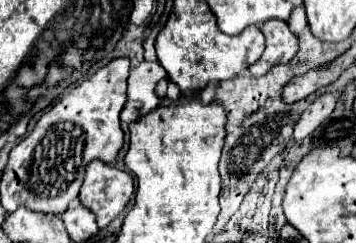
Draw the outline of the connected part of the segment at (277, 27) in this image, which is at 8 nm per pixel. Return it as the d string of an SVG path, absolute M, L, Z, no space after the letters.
M267 20L261 26L261 32L267 38L267 46L265 46L263 56L253 64L253 68L249 68L251 76L255 78L265 76L265 72L275 68L275 64L289 62L299 50L297 36L289 30L287 22L283 20Z

